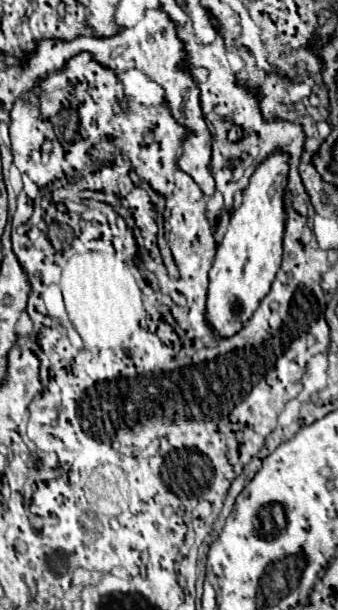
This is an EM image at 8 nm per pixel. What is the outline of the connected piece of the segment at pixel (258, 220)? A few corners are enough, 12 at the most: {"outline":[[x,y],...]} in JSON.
{"outline":[[288,154],[250,176],[210,270],[206,318],[236,334],[282,262]]}

